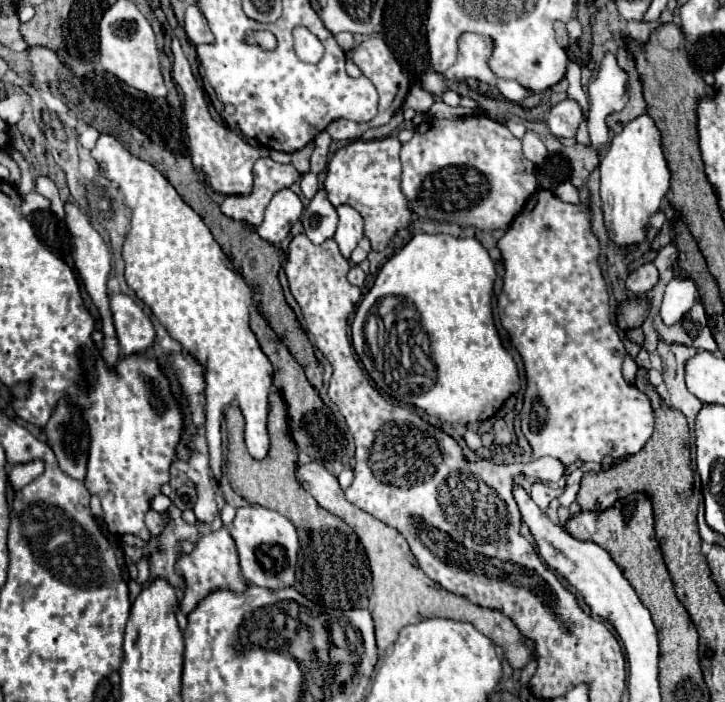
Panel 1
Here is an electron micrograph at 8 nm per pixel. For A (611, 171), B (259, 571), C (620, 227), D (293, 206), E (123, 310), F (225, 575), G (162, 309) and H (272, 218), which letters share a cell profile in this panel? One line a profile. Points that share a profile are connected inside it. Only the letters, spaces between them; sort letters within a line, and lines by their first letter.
A C
B
D H
E
F
G

